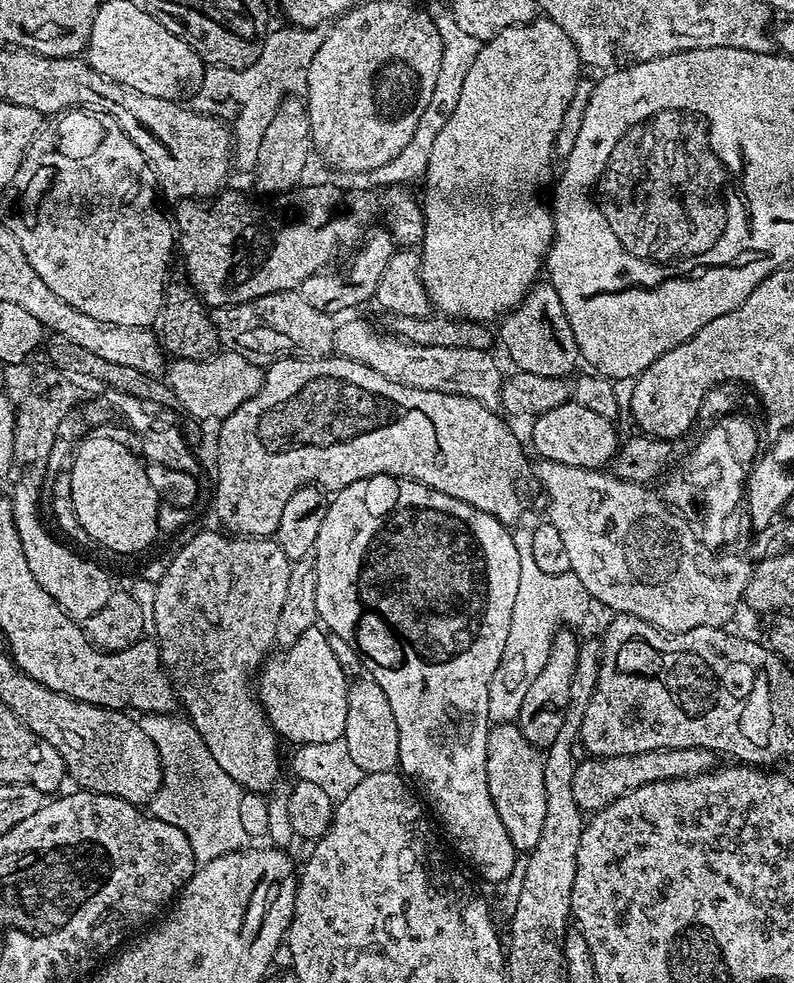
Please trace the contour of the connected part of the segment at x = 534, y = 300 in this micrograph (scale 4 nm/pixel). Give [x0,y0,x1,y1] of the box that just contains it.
[498,282,581,379]

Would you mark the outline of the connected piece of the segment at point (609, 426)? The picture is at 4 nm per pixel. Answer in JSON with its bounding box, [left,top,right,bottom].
[531,402,618,469]

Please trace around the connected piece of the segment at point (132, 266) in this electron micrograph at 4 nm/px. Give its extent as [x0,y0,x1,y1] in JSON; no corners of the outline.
[3,110,174,328]

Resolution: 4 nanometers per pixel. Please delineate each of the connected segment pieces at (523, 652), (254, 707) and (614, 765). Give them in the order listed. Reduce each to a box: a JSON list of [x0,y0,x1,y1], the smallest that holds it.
[[488,526,590,725],[150,530,293,794],[574,748,718,814]]

